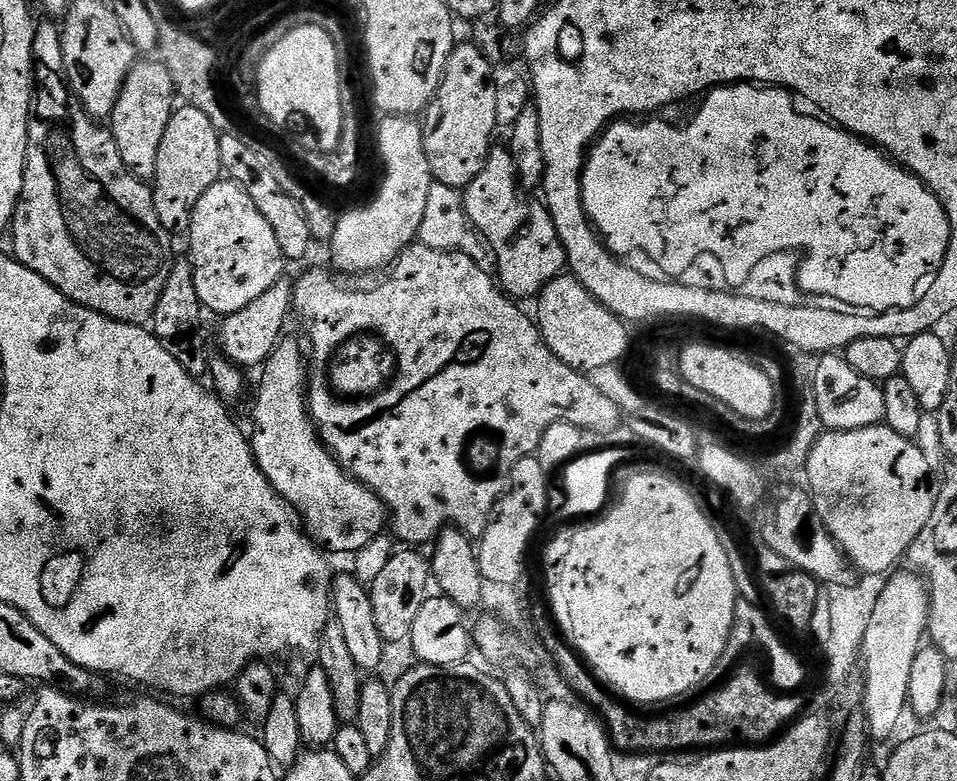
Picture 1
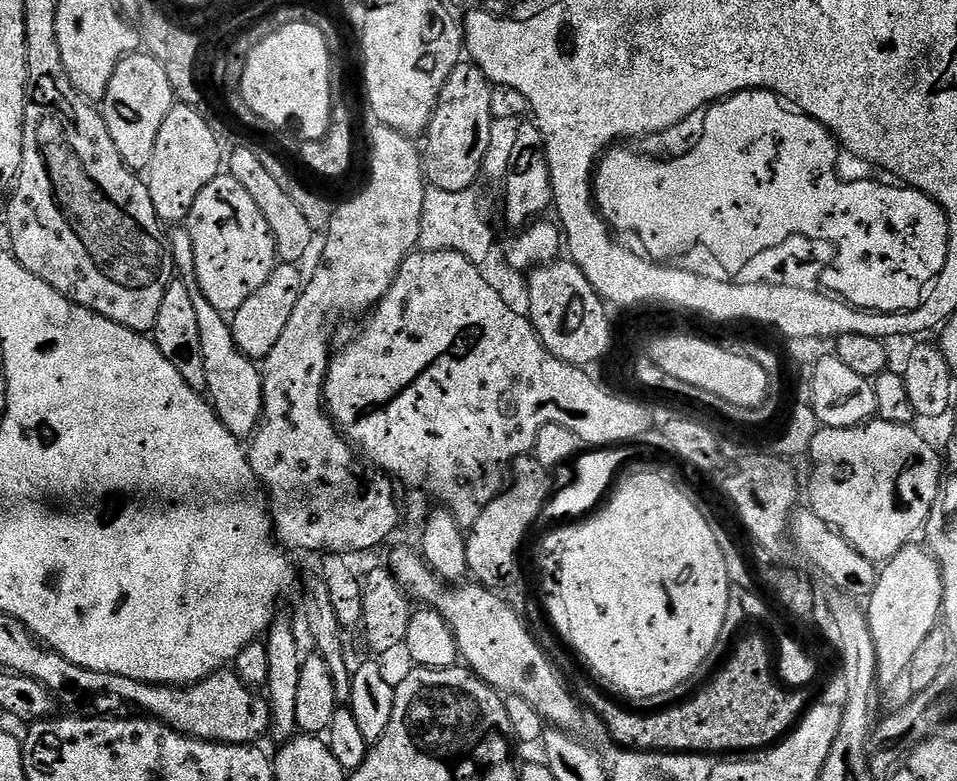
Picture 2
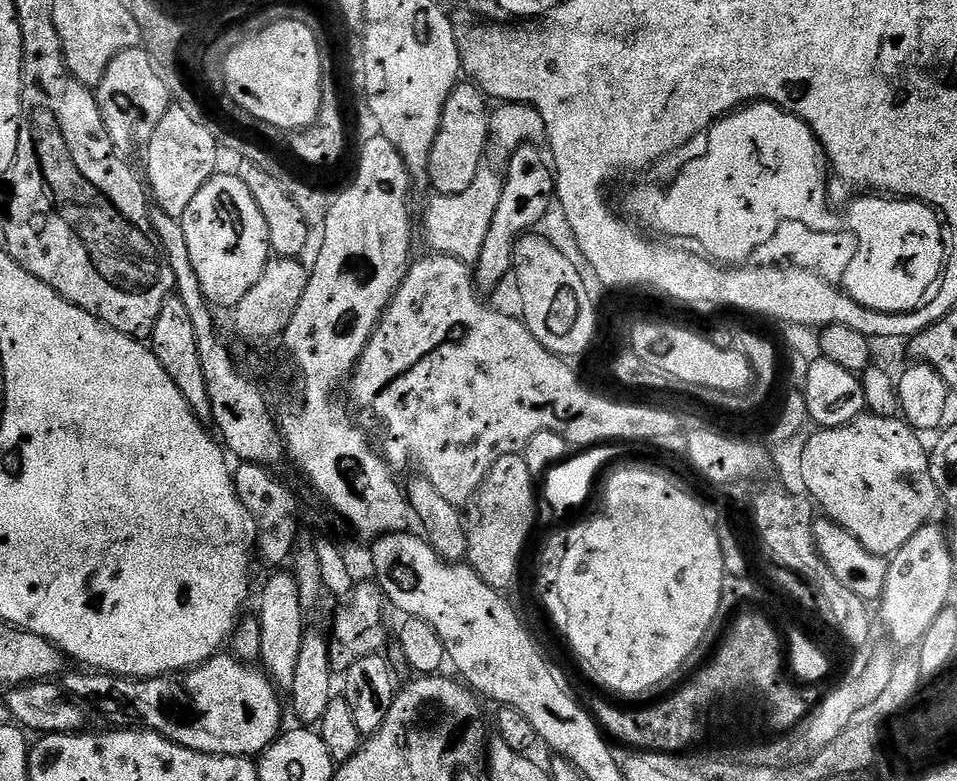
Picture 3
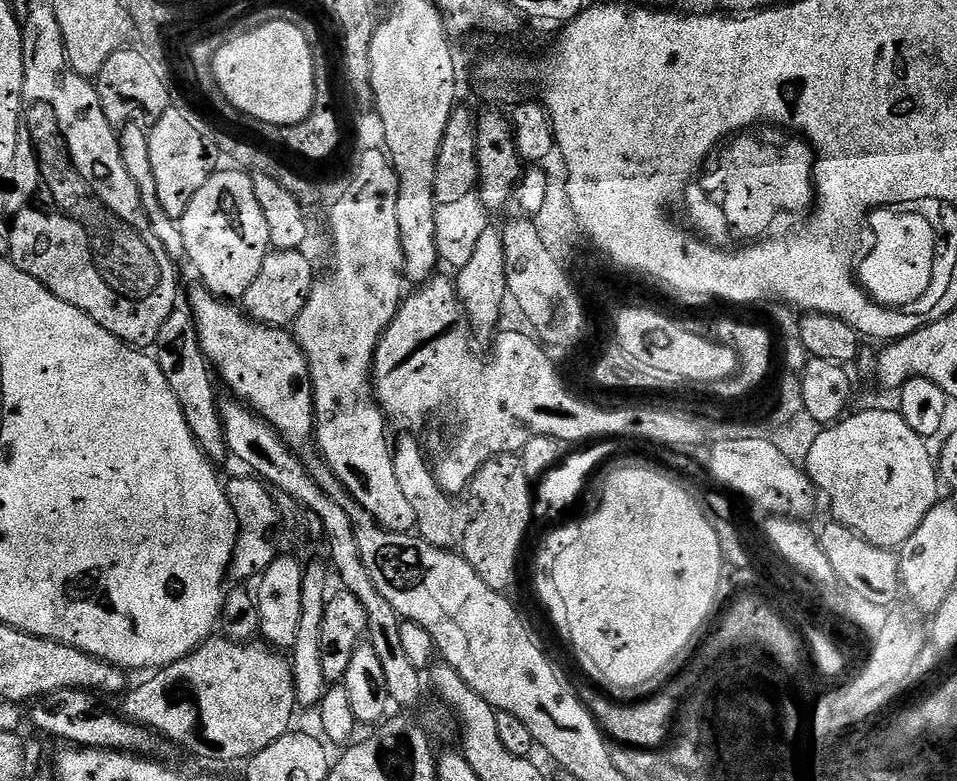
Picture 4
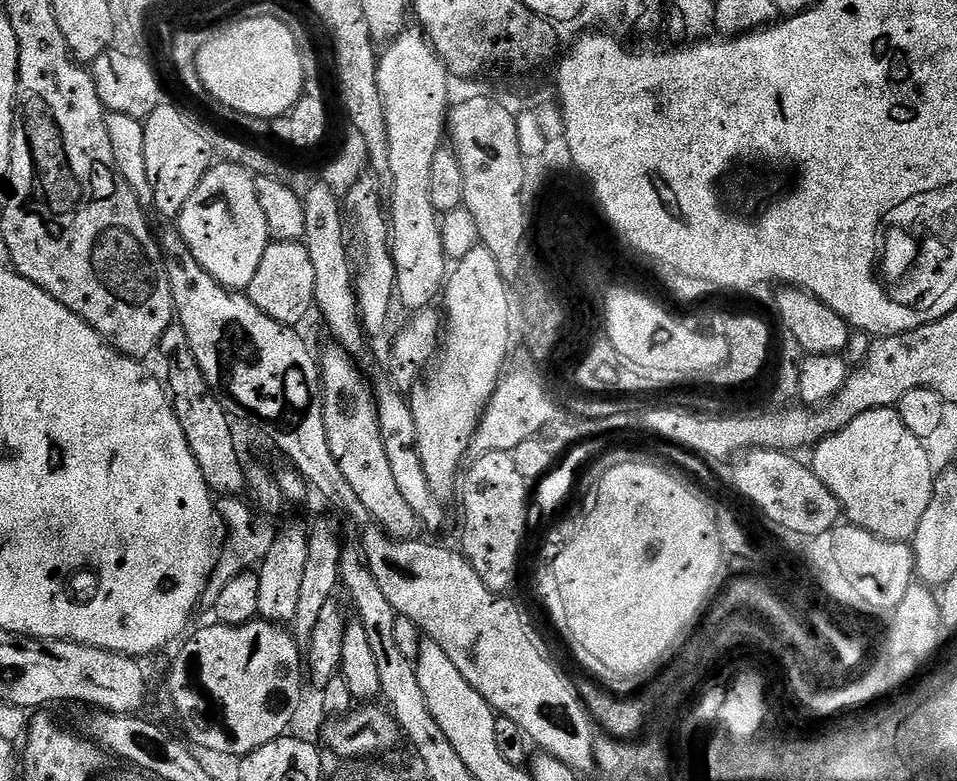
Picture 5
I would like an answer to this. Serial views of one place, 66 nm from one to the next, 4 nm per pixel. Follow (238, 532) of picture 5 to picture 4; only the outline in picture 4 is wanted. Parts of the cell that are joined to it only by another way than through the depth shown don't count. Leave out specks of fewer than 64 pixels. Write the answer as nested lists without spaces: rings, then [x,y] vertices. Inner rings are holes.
[[[243,474],[225,485],[225,492],[231,508],[236,513],[239,524],[238,542],[232,555],[232,565],[228,567],[229,579],[234,582],[257,579],[276,559],[279,550],[276,544],[277,526],[279,525],[273,493],[257,477]]]

